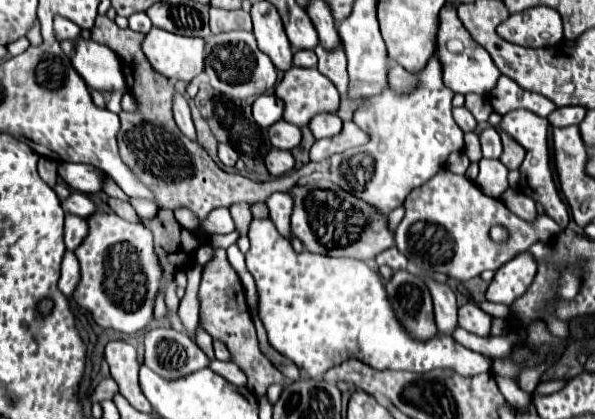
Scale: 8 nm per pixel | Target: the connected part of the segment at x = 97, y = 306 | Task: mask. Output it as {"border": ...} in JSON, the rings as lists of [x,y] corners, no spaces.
{"border":[[[96,212],[86,222],[88,236],[74,250],[80,262],[80,282],[72,298],[86,308],[102,328],[112,328],[124,334],[144,330],[152,320],[160,280],[152,232],[142,224],[126,222],[112,212]]]}

